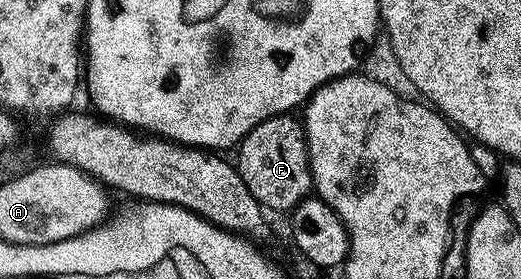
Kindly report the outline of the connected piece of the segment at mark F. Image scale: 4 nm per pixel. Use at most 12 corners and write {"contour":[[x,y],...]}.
{"contour":[[296,115],[255,126],[236,149],[258,204],[288,213],[313,172]]}

